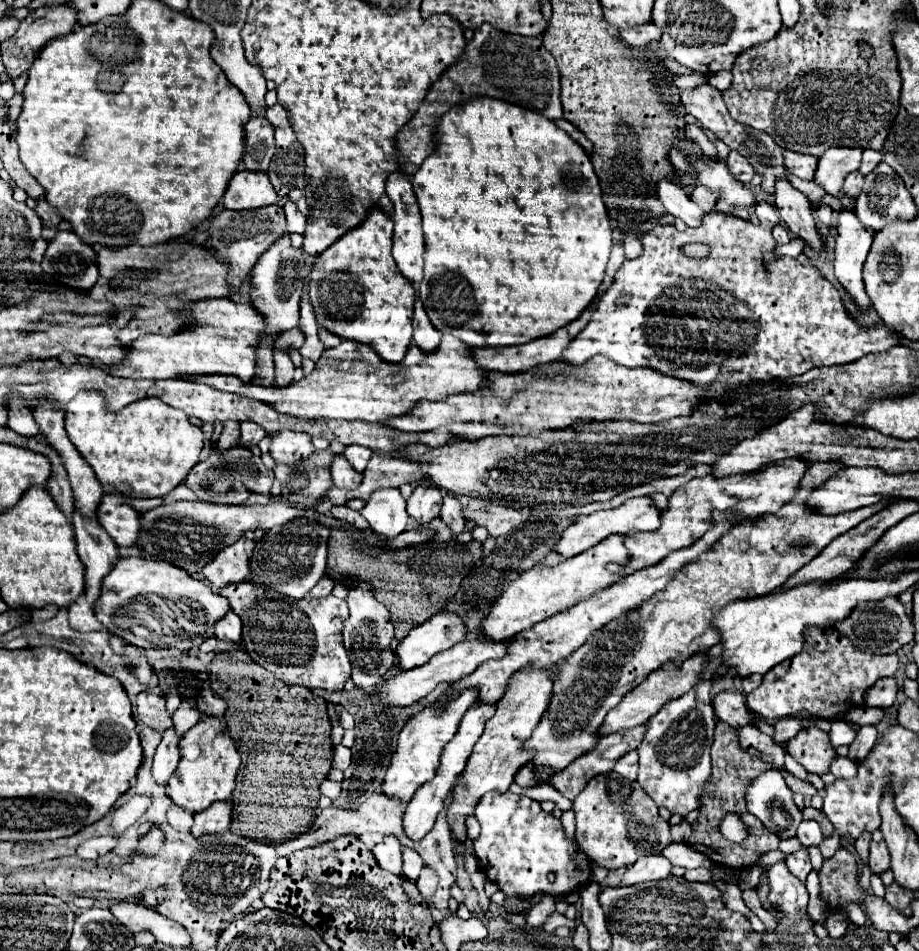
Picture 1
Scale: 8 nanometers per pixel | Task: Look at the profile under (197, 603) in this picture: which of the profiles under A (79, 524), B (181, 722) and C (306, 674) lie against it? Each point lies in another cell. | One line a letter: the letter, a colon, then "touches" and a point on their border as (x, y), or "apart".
A: touches (101, 583)
B: apart
C: touches (226, 598)

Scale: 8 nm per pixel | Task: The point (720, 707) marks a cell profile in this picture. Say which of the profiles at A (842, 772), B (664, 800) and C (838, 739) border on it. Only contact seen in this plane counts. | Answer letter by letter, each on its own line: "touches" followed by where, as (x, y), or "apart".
A: apart
B: touches (713, 710)
C: apart

